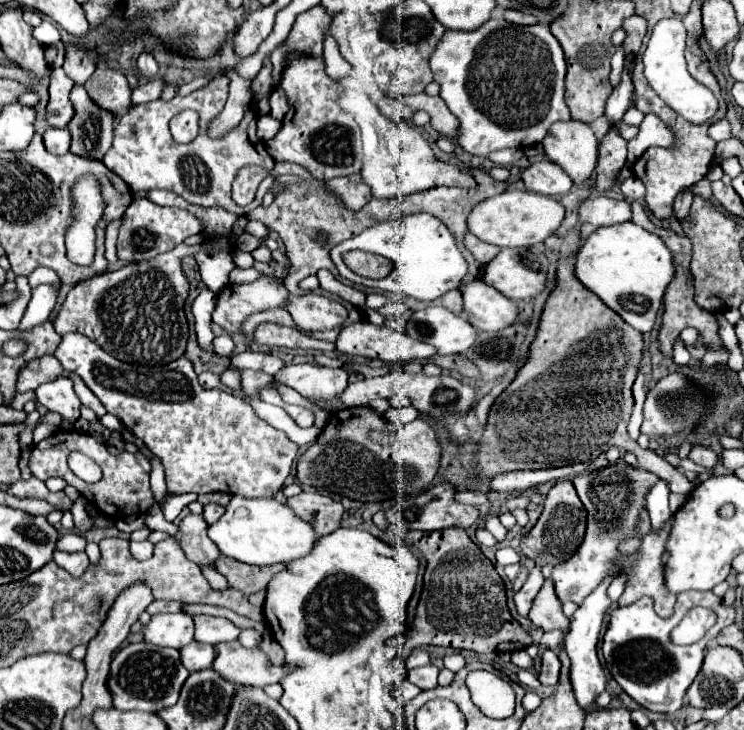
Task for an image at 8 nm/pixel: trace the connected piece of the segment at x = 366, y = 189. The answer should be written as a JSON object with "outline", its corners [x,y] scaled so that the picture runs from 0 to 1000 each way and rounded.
{"outline":[[[484,238],[473,241],[460,241],[460,244],[446,244],[444,249],[435,252],[441,263],[452,263],[452,268],[465,279],[468,288],[481,290],[489,285],[492,277],[497,277],[497,255],[489,252]]]}

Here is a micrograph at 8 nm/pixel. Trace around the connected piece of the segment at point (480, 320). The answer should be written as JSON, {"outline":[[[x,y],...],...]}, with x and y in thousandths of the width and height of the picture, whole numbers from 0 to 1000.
{"outline":[[[648,384],[618,386],[616,397],[624,411],[624,433],[640,452],[675,452],[694,438],[694,414],[675,405]]]}

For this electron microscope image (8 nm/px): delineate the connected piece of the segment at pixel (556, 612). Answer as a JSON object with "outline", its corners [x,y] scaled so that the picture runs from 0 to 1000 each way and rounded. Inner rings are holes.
{"outline":[[[734,795],[728,808],[723,811],[710,847],[726,858],[728,863],[745,863],[745,860],[763,860],[766,849],[755,841],[755,827],[750,825],[750,816],[745,811],[745,797]]]}

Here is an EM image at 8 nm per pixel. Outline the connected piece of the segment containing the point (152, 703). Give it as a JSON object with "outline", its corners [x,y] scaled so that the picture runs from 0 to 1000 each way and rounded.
{"outline":[[[196,879],[172,882],[161,888],[151,904],[145,945],[151,951],[153,970],[159,973],[191,973],[191,975],[215,975],[237,964],[239,948],[253,929],[253,918],[242,907],[242,893],[237,888],[202,885]]]}

